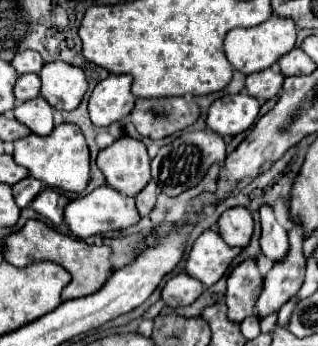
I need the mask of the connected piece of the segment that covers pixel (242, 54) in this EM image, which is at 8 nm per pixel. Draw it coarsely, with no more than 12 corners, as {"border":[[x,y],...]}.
{"border":[[291,18],[227,32],[225,54],[243,74],[273,66],[295,46]]}

